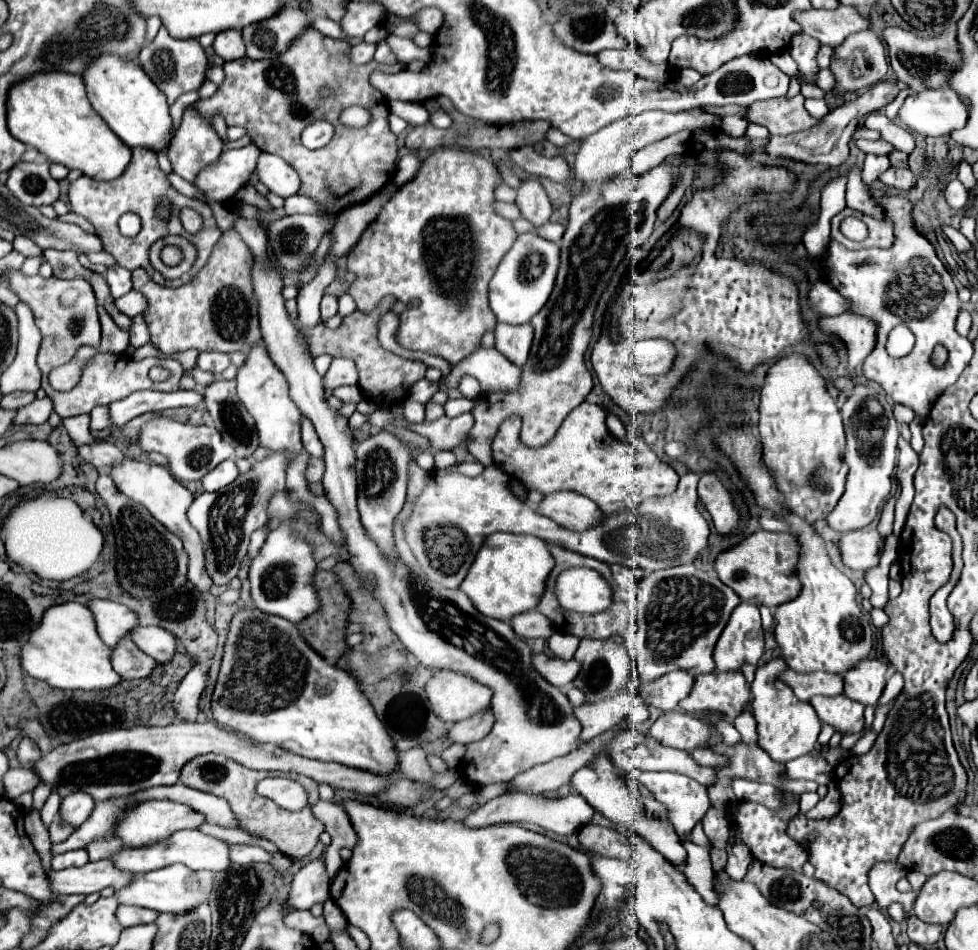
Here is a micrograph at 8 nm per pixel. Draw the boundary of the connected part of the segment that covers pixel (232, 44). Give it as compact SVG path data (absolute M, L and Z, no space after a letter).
M229 29L229 31L221 31L215 37L213 49L219 57L223 57L225 61L233 61L233 59L243 59L245 57L245 45L243 45L243 37L241 31L237 29Z

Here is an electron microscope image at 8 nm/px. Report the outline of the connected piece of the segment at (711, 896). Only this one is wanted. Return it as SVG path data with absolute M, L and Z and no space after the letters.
M683 843L685 851L687 851L687 865L685 865L685 877L687 881L695 887L697 893L701 893L701 897L707 899L709 905L717 907L717 893L713 889L713 869L711 869L711 861L709 861L709 849L707 847L699 847L693 843Z

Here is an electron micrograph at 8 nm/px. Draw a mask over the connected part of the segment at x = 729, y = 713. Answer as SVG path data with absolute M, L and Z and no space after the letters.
M741 671L707 673L695 677L691 695L679 703L679 709L687 713L715 711L727 719L735 719L743 713L751 701L751 689Z

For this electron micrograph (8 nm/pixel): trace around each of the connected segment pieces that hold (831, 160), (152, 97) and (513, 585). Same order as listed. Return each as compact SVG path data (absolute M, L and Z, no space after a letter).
M881 81L881 83L873 85L873 87L869 87L855 101L831 111L813 129L801 131L801 133L793 133L793 135L785 135L785 137L769 137L767 153L769 155L779 155L779 157L789 157L789 159L799 159L803 163L821 163L821 165L827 165L827 167L839 167L849 159L849 139L853 135L853 129L861 121L861 117L865 117L865 115L869 115L873 111L881 111L887 103L893 101L893 97L903 87L905 87L905 83L901 83L901 81L897 81L895 85L891 85L887 81Z
M101 55L85 69L83 81L95 111L131 149L147 147L155 153L169 149L173 141L173 121L167 99L137 61L125 61L117 55Z
M493 533L479 549L461 589L467 593L475 609L487 617L509 621L511 617L537 607L545 593L545 581L553 569L553 557L547 543L531 535Z

